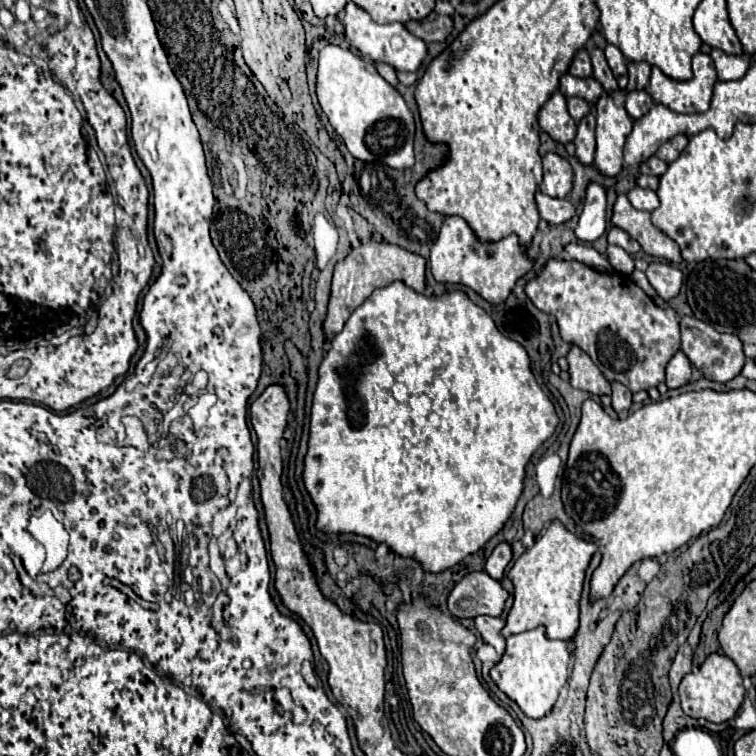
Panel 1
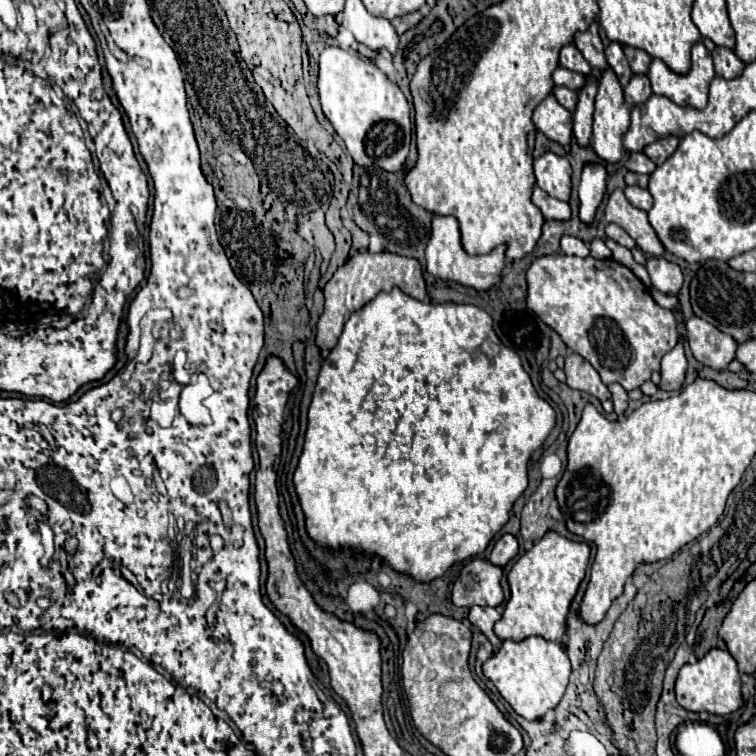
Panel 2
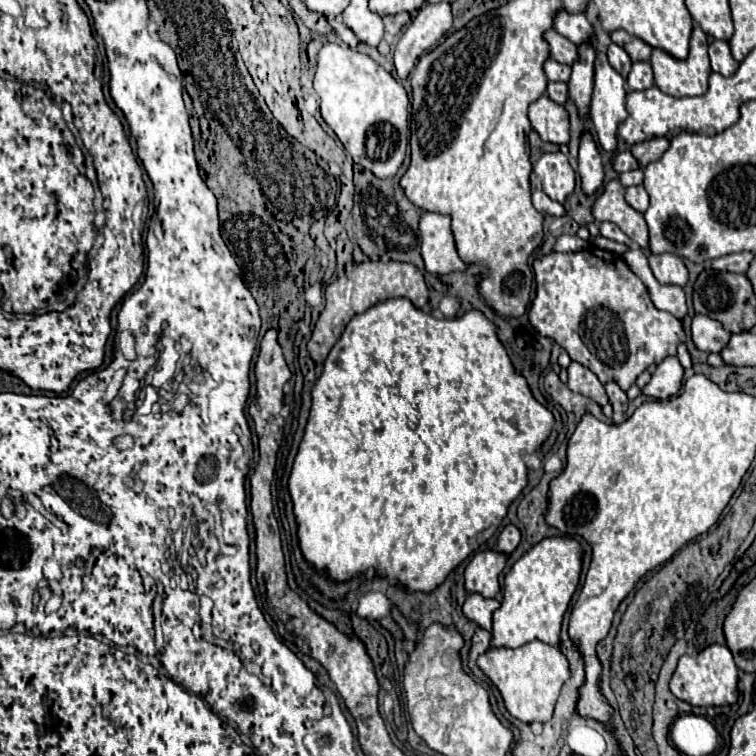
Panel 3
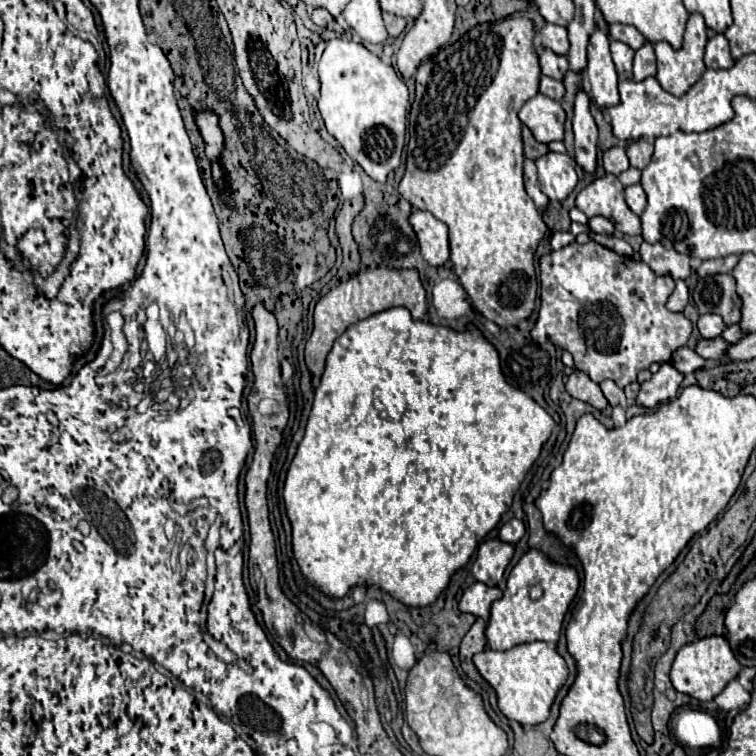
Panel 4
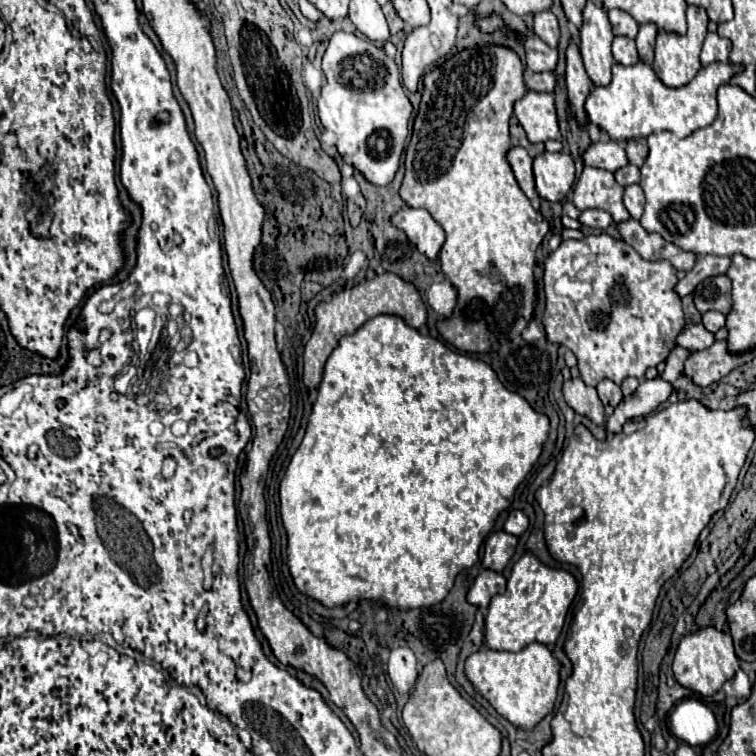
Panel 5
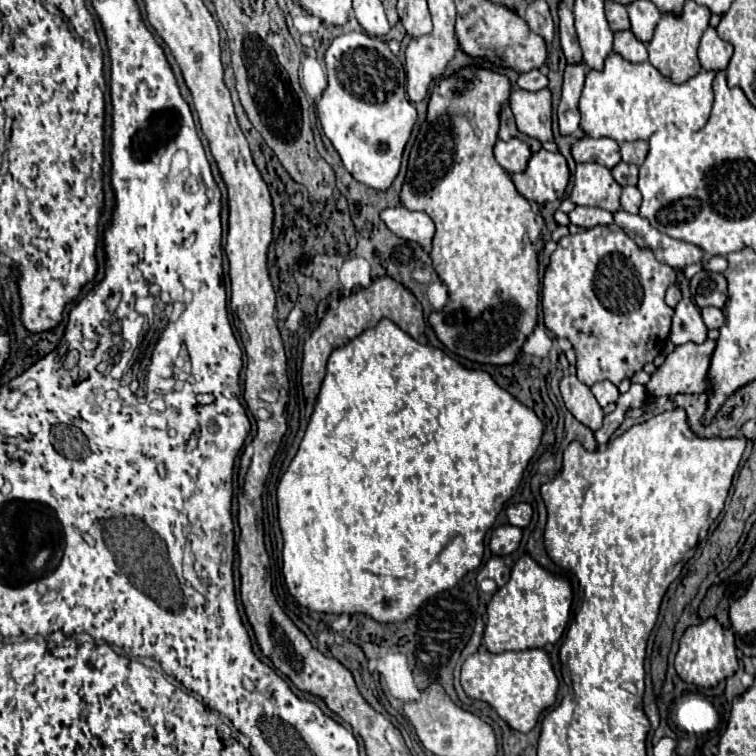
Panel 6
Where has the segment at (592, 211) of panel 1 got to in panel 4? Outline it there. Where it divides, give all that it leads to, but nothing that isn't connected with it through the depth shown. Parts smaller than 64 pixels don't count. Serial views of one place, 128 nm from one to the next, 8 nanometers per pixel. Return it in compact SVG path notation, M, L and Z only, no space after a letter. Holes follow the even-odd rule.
M578 92L574 104L574 138L576 138L576 164L584 170L594 174L596 172L596 158L598 158L598 128L588 108L588 94Z

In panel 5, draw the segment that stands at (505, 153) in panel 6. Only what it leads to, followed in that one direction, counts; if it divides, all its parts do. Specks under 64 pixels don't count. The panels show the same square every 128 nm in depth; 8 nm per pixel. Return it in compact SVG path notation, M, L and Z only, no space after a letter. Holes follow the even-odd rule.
M512 148L508 152L508 162L514 170L514 176L522 188L522 192L534 200L538 198L538 192L536 192L536 186L534 186L534 174L532 174L532 158L528 156L528 152L524 148Z

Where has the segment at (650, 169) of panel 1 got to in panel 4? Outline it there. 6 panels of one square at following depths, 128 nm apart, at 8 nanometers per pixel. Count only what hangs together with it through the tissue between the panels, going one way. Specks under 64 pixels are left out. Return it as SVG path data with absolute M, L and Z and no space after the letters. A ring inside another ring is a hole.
M614 146L614 148L610 148L606 154L604 154L604 158L602 158L602 166L604 166L604 170L606 172L610 172L610 174L620 174L620 172L624 172L624 170L628 170L628 156L626 156L626 150L624 148L618 148L618 146Z

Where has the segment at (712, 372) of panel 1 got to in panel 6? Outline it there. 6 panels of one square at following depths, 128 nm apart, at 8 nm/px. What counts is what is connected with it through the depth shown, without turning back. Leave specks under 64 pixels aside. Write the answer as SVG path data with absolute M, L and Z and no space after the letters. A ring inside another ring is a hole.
M702 308L702 318L704 318L704 324L712 330L712 328L720 328L724 324L724 314L722 310L718 308Z

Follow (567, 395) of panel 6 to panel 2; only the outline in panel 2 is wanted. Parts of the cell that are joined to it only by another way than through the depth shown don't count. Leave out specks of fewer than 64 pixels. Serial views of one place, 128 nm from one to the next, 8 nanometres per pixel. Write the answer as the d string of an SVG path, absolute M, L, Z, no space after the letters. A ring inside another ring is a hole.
M570 352L566 356L566 368L564 368L564 372L566 372L566 384L570 388L588 392L588 394L596 396L598 400L608 400L610 398L610 392L608 392L606 384L600 380L598 372L580 354Z

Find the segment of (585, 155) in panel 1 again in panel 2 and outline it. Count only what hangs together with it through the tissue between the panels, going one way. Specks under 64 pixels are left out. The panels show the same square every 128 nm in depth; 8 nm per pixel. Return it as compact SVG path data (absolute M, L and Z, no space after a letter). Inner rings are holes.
M588 76L586 86L578 94L578 106L574 112L574 138L578 146L590 146L592 138L592 114L594 114L594 96L596 96L596 80Z

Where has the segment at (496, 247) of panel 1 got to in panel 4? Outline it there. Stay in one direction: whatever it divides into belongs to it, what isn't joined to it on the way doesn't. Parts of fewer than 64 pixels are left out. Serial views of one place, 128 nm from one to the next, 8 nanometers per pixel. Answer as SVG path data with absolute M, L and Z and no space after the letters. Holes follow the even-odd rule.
M412 210L410 224L420 242L422 256L430 266L444 266L450 260L450 246L448 246L448 226L434 218L430 212Z

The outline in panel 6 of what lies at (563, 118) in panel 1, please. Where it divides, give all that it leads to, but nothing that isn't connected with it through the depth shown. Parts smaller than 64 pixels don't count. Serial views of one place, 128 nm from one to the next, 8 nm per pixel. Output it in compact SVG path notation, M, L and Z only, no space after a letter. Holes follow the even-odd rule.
M514 90L510 96L510 108L514 112L518 130L530 138L540 142L554 140L552 134L552 104L550 104L550 90Z

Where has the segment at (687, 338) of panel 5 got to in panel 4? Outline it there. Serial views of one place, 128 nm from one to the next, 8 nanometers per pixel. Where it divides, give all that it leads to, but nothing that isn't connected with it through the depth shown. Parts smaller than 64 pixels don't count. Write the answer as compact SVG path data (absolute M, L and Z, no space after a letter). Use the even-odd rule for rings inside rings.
M718 336L714 340L700 340L696 346L696 352L706 360L726 360L728 346L730 344L722 336Z

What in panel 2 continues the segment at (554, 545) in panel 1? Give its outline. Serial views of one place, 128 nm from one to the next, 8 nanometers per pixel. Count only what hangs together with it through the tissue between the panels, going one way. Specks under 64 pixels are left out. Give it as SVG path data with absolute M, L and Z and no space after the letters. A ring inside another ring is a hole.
M546 532L524 556L520 556L516 560L516 564L512 566L510 574L508 574L508 584L510 584L510 600L504 608L502 618L496 622L494 632L500 640L524 640L528 636L542 636L546 640L552 642L562 642L564 632L566 632L566 616L570 610L570 602L578 592L580 582L584 580L586 574L586 566L588 566L588 558L590 558L590 546L586 542L574 542L568 540L566 536L560 536L558 532Z

